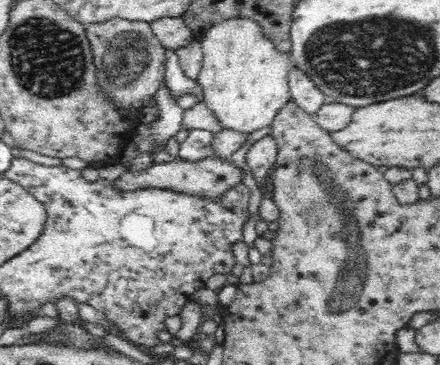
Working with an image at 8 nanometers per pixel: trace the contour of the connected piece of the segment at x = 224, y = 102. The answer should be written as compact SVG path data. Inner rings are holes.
M227 18L208 28L198 38L203 51L203 66L198 83L203 90L203 102L215 113L224 128L243 133L255 132L274 121L275 115L292 100L289 86L290 54L277 50L275 44L262 31L261 26L250 18Z

